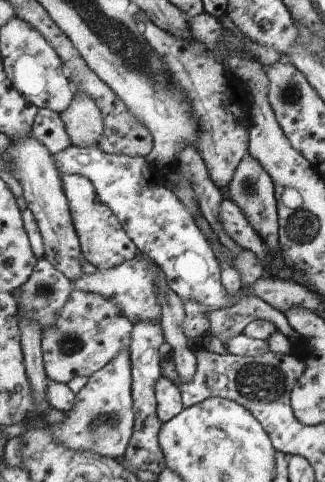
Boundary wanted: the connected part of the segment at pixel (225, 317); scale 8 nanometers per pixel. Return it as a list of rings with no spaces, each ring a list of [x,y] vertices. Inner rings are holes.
[[[250,291],[242,295],[234,306],[214,309],[209,313],[211,328],[208,336],[217,336],[225,346],[230,337],[239,335],[247,324],[258,319],[270,321],[288,338],[297,336],[300,340],[299,334],[290,326],[282,311],[271,307]]]

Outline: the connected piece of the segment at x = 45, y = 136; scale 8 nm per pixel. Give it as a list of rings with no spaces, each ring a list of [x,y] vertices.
[[[49,108],[38,110],[32,132],[52,155],[72,145],[60,113]]]

